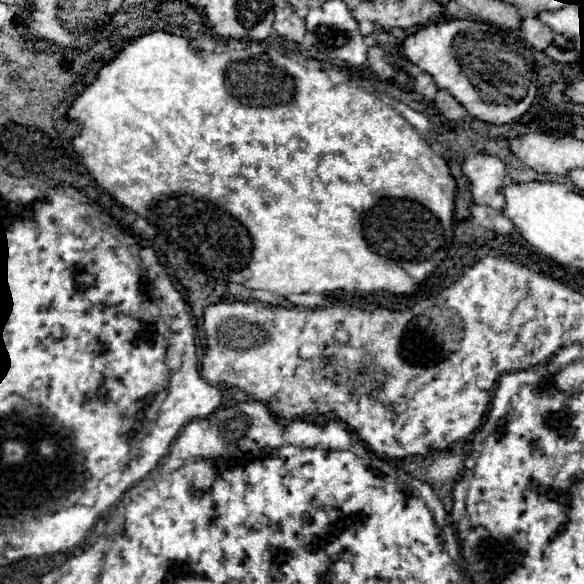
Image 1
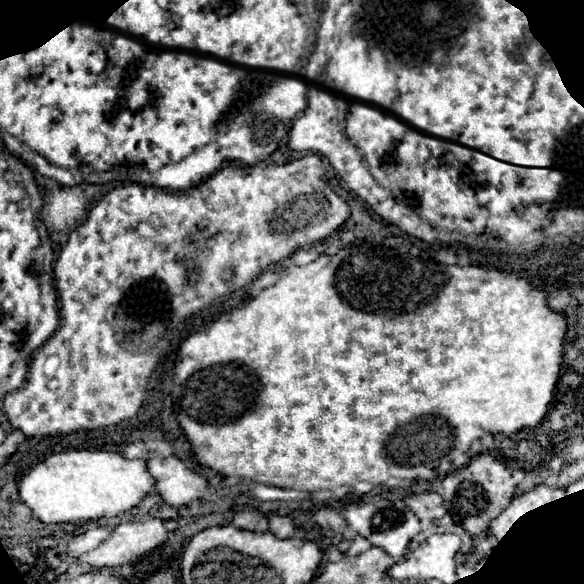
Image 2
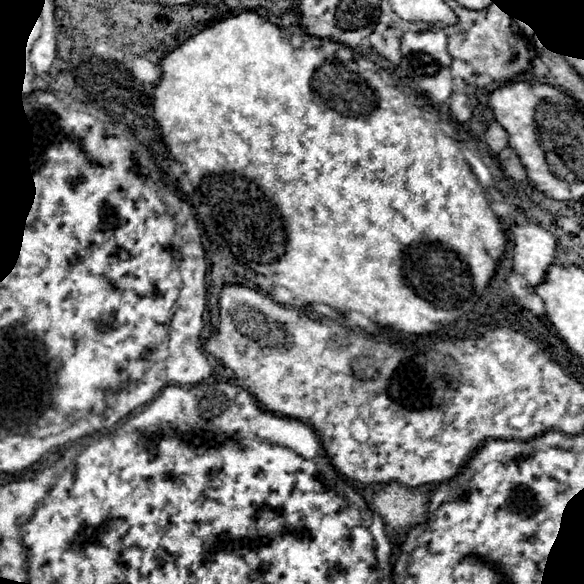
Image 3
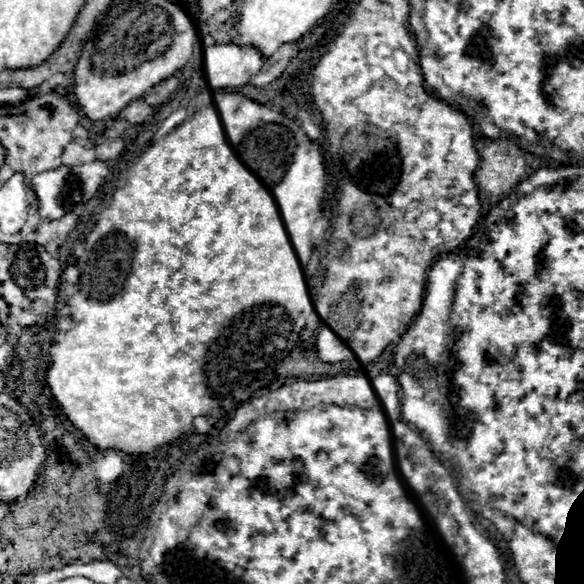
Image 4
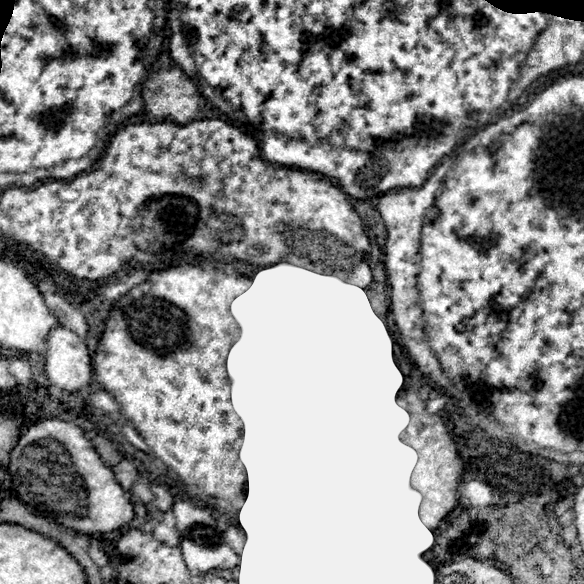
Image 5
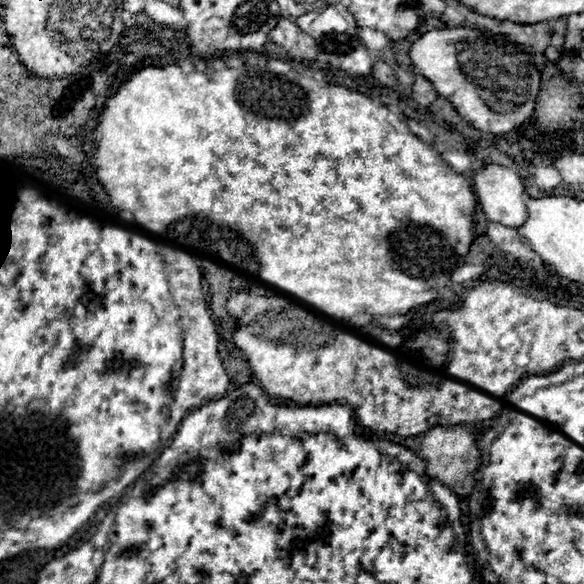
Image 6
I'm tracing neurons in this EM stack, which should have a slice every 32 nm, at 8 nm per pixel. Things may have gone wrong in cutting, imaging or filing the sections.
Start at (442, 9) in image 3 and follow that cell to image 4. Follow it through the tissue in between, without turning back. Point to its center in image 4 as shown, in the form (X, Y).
(9, 205)

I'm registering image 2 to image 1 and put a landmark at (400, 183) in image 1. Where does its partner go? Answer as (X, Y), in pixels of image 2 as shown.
(251, 430)

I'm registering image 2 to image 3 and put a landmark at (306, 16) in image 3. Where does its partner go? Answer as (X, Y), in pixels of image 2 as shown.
(498, 460)

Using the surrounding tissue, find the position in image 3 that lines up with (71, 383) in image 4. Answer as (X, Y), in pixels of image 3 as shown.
(235, 43)

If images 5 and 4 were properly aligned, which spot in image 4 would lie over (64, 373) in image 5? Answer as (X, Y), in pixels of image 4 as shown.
(217, 59)

